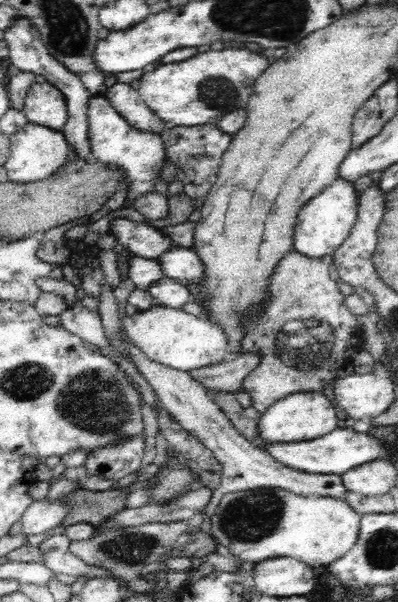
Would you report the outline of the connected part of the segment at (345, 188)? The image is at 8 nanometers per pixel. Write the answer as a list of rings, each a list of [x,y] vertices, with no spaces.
[[[335,179],[298,210],[292,250],[313,258],[333,254],[349,236],[357,218],[357,208],[357,190],[353,181]]]

